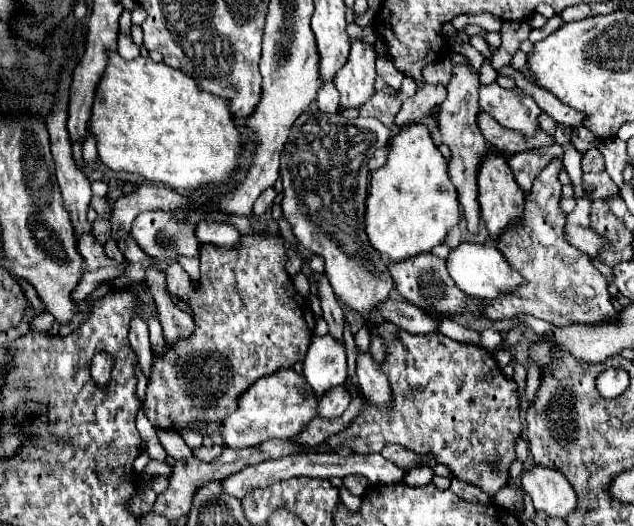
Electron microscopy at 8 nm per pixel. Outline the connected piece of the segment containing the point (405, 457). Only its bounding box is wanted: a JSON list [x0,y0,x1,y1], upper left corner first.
[380,444,432,470]

